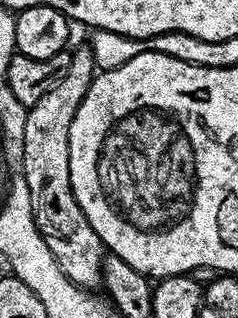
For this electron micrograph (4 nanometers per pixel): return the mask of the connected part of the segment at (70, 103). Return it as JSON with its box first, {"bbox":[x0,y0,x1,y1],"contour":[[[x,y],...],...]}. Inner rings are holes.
{"bbox":[22,48,106,291],"contour":[[[73,48],[71,54],[66,75],[28,109],[22,167],[26,187],[30,187],[30,207],[34,211],[36,230],[43,235],[46,247],[50,247],[58,267],[62,267],[74,284],[96,291],[102,285],[106,250],[94,227],[90,227],[82,207],[78,207],[78,199],[74,199],[70,187],[70,123],[98,70],[91,48]]]}

